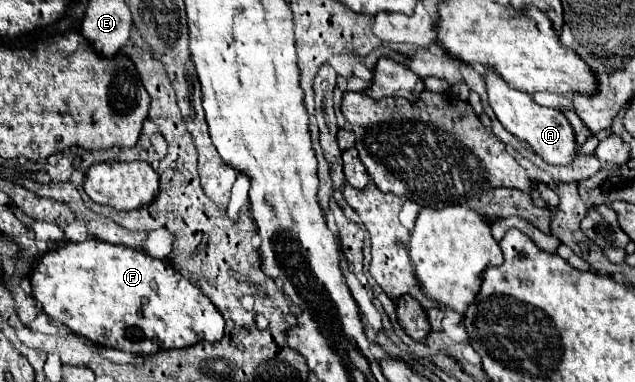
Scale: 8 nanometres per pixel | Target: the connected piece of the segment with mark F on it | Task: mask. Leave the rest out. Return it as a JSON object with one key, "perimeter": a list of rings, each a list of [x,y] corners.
{"perimeter":[[[100,239],[82,243],[70,241],[36,259],[30,273],[30,285],[32,297],[42,305],[42,311],[50,319],[102,347],[120,349],[134,355],[152,355],[164,349],[190,347],[204,339],[218,341],[224,335],[224,319],[218,307],[174,267],[140,249],[112,245]]]}

